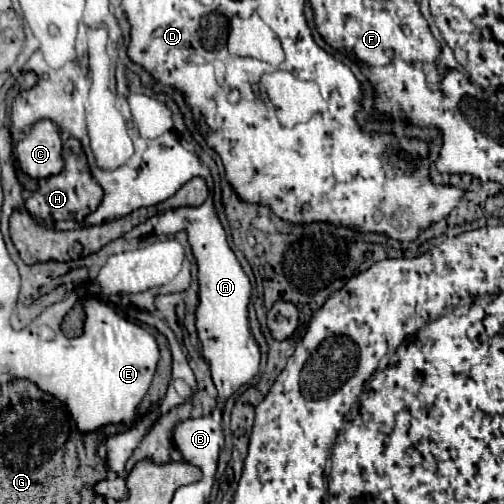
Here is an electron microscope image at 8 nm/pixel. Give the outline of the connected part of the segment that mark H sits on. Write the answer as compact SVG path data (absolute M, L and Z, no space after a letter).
M69 138L63 144L63 158L65 158L63 172L43 180L41 186L25 202L29 214L37 220L69 220L79 210L83 210L83 214L91 214L103 200L103 188L97 186L97 182L91 178L87 156L83 152L79 140Z

